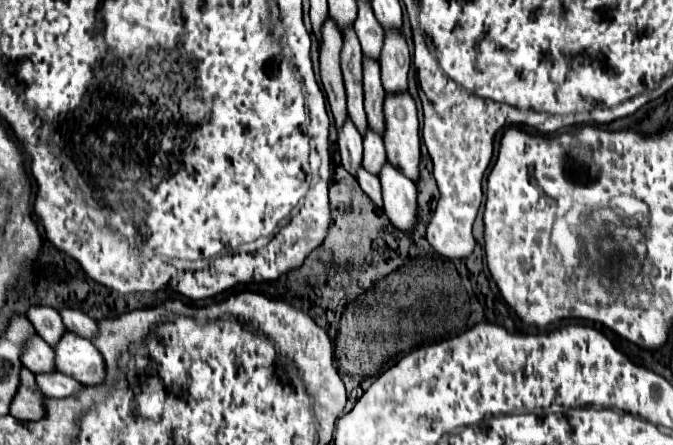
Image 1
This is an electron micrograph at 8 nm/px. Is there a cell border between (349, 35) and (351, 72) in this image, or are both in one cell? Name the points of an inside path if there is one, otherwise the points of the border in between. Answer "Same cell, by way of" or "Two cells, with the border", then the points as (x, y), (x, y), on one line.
Same cell, by way of (357, 55)

